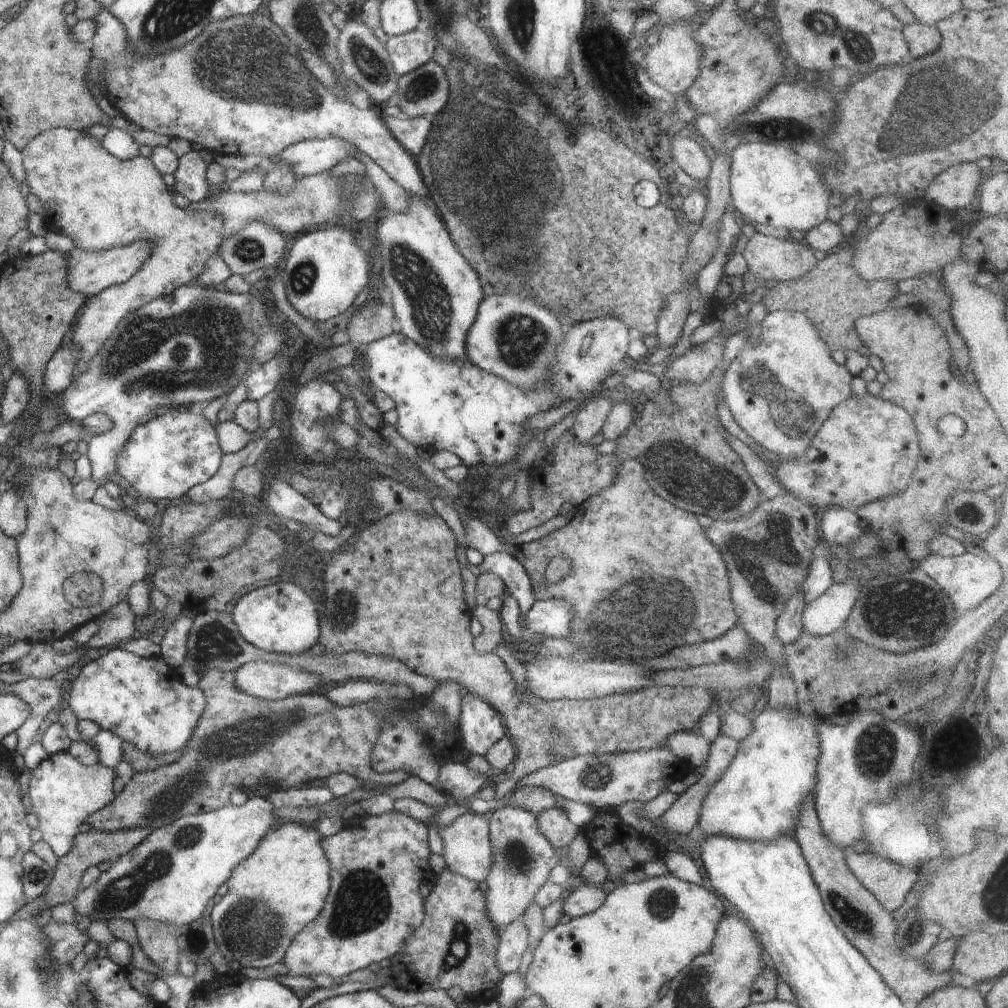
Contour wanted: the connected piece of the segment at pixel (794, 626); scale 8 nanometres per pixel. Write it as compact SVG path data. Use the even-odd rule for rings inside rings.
M804 589L796 592L776 618L776 635L782 644L791 644L803 632L802 614L805 608Z

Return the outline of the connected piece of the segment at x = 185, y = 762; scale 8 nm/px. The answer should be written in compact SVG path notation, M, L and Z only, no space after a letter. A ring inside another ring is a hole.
M210 670L197 680L197 687L206 698L206 708L198 718L194 736L186 745L184 754L166 766L136 772L125 784L124 790L118 794L102 810L96 810L88 816L88 824L95 831L115 832L126 828L152 828L152 831L172 824L186 814L211 812L231 804L230 795L237 790L248 790L271 783L278 789L296 789L308 784L310 780L323 780L330 774L345 773L360 779L363 783L372 782L380 786L396 786L404 782L409 774L404 770L394 770L386 774L375 774L371 766L371 753L374 742L380 734L380 726L384 718L394 716L394 712L384 710L384 706L376 701L358 704L352 707L342 707L332 704L328 698L320 694L291 695L281 700L257 698L236 688L236 672L219 672ZM338 724L338 736L330 738L332 728Z

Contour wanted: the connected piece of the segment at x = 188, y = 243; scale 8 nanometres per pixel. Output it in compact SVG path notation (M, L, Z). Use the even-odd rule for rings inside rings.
M50 129L21 153L23 164L19 168L26 174L25 182L32 193L44 204L50 230L71 236L83 250L107 250L136 240L150 240L154 244L148 262L128 282L86 299L72 336L72 342L78 346L78 364L72 378L76 382L126 314L154 298L168 296L183 285L196 283L206 262L220 251L222 218L212 212L178 208L149 158L141 155L134 160L115 158L87 132Z

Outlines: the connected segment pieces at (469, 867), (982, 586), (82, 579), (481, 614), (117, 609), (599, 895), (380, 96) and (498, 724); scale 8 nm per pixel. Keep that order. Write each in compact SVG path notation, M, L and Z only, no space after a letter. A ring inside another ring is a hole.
M477 813L462 814L446 828L437 828L442 842L444 852L442 857L446 861L446 867L464 878L474 880L476 883L485 882L492 864L492 844L489 836L488 815L482 817Z
M966 551L956 557L926 556L920 564L921 571L932 578L940 588L950 594L948 598L954 602L954 608L964 610L962 614L978 608L988 596L991 596L1002 584L1002 572L998 562L990 556L978 556Z
M90 572L74 574L63 586L68 602L77 608L94 607L100 601L103 593L103 582Z
M476 606L473 617L482 625L482 632L473 638L474 648L480 654L491 653L503 642L502 627L504 622L500 611L490 610L487 606Z
M122 600L114 608L106 610L100 616L100 628L95 637L89 641L89 651L101 653L106 650L106 646L112 644L125 644L134 636L135 615L128 603L128 600Z
M593 884L579 885L564 900L564 913L570 918L578 918L595 912L604 904L607 890Z
M360 15L348 17L345 28L338 32L336 54L340 58L342 74L366 91L375 109L382 110L384 102L394 101L400 76L393 70L385 44L376 39L373 31L362 22Z
M464 692L457 729L469 754L491 757L494 746L507 738L502 723L486 702Z

